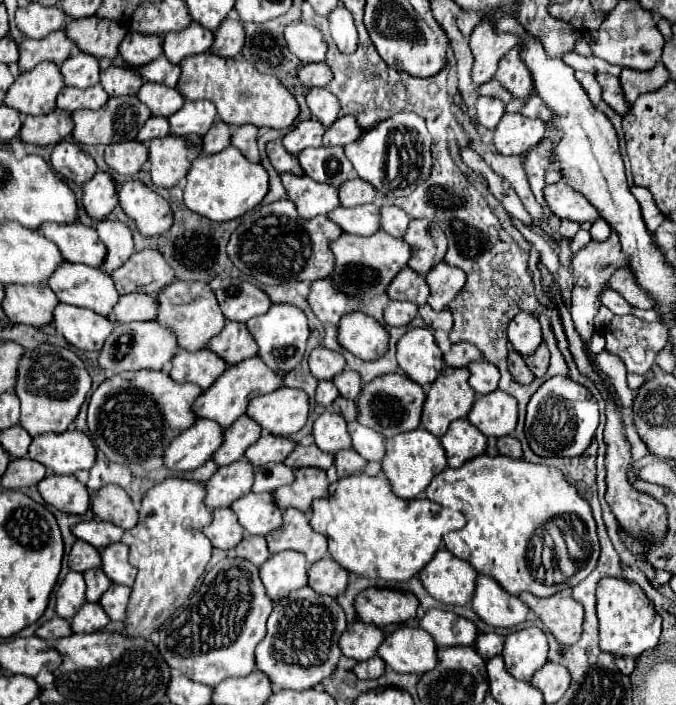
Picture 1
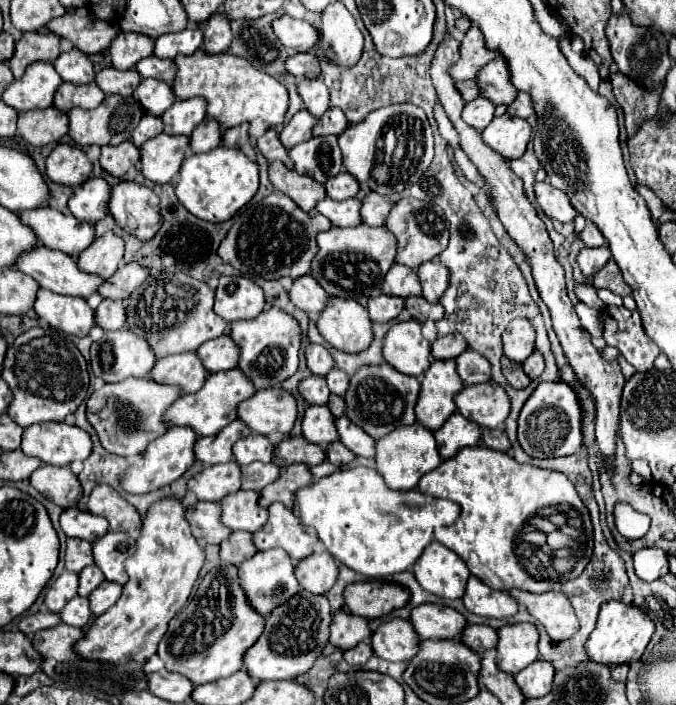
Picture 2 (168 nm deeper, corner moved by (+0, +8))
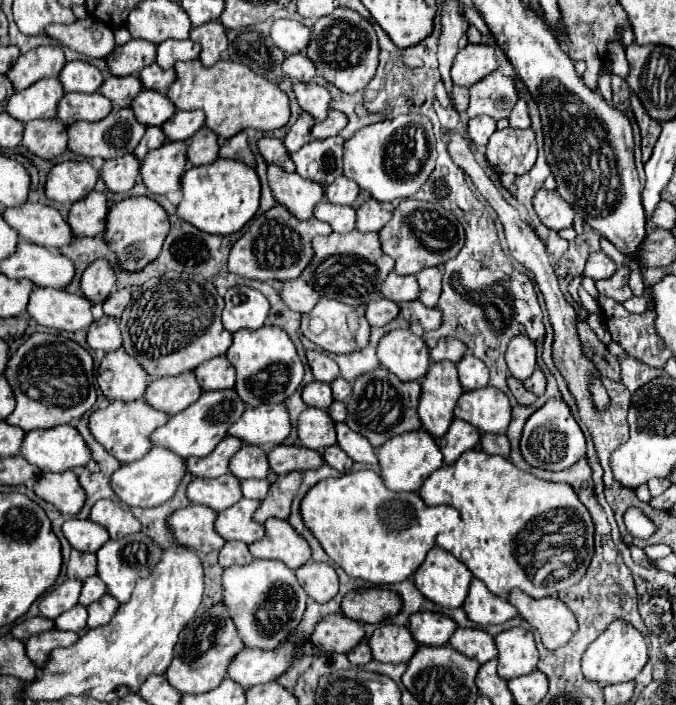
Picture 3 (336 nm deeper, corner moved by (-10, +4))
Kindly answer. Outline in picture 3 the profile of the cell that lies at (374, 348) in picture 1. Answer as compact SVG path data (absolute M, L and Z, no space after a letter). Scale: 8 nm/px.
M322 298L312 312L302 316L302 334L332 354L350 354L356 350L364 350L370 342L370 324L366 320L366 308L346 306L342 302Z

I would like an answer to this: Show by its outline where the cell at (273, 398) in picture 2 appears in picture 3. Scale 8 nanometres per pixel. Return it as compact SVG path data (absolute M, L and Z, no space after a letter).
M278 402L248 408L242 418L230 426L230 436L236 436L246 444L276 446L286 440L290 430L290 412L284 402Z

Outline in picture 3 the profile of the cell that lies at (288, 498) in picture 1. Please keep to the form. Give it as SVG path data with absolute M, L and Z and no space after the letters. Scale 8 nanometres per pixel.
M290 472L286 476L278 476L278 480L270 486L266 500L260 502L254 520L264 522L268 518L288 518L290 504L302 484L302 472Z

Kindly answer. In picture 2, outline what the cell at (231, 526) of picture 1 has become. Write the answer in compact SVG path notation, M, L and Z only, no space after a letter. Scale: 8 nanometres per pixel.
M196 502L186 510L186 520L192 528L192 534L206 544L220 544L228 538L230 530L220 522L220 504L218 502Z

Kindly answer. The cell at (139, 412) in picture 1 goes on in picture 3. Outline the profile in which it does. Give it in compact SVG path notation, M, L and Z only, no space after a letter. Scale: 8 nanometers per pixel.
M144 398L132 402L114 400L90 414L90 432L104 448L108 448L110 454L114 454L122 464L128 464L140 460L152 448L152 440L150 440L152 432L166 422L168 422L168 414L152 408Z

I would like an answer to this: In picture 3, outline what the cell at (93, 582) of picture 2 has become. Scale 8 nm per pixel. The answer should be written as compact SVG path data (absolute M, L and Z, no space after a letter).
M90 576L90 578L84 582L82 594L80 594L80 604L90 606L92 602L100 600L104 594L106 594L106 584L102 584L102 580L100 580L98 576Z

